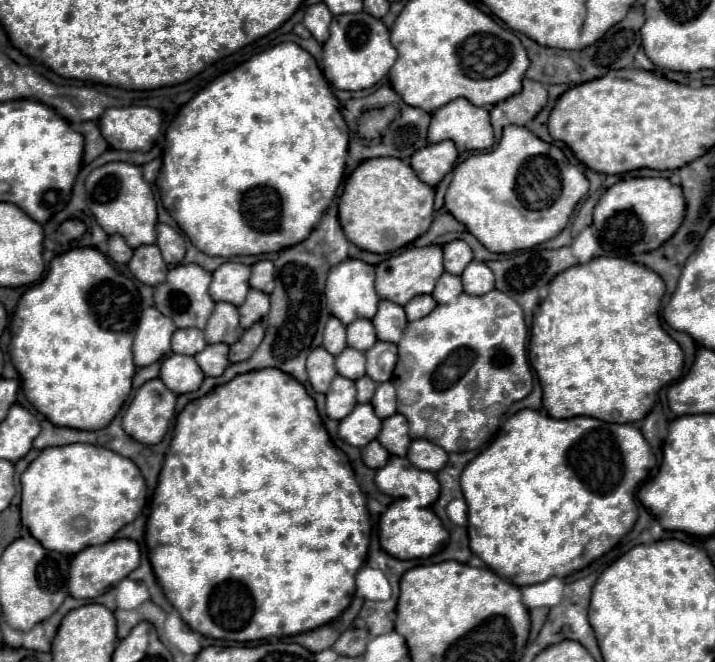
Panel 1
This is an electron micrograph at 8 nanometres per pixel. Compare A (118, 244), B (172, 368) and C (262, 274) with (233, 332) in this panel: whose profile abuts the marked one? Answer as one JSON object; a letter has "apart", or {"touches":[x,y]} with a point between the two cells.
{"A":"apart","B":"apart","C":"apart"}

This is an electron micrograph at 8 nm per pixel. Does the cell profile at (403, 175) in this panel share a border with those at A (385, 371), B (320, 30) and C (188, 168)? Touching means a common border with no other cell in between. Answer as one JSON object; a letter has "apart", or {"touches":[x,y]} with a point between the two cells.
{"A":"apart","B":"apart","C":{"touches":[341,187]}}

